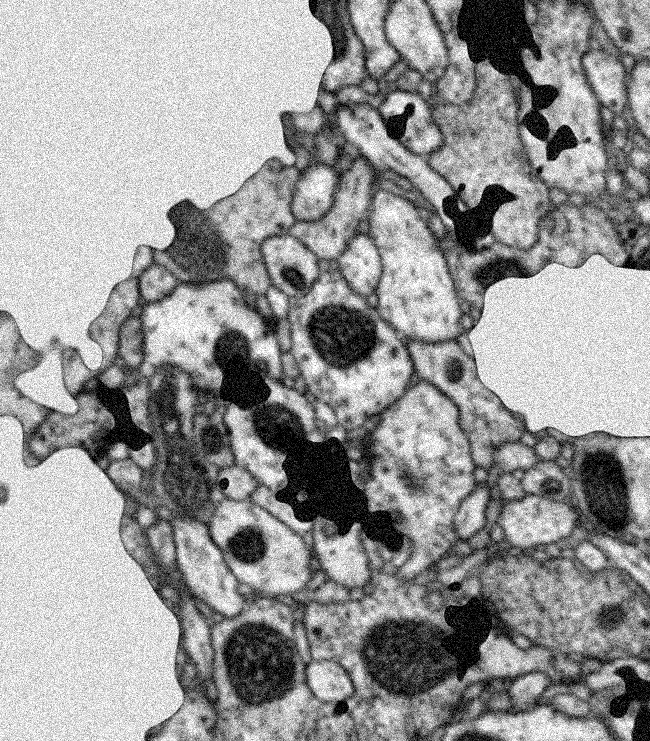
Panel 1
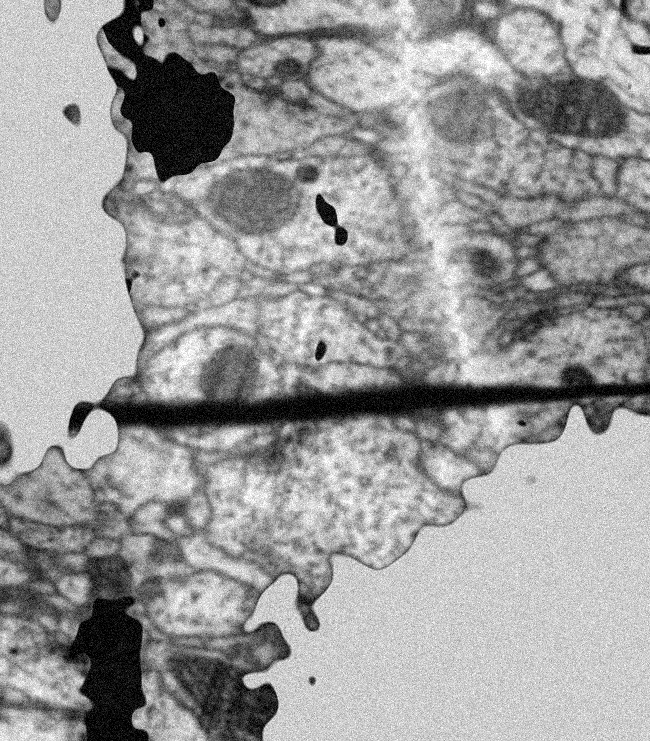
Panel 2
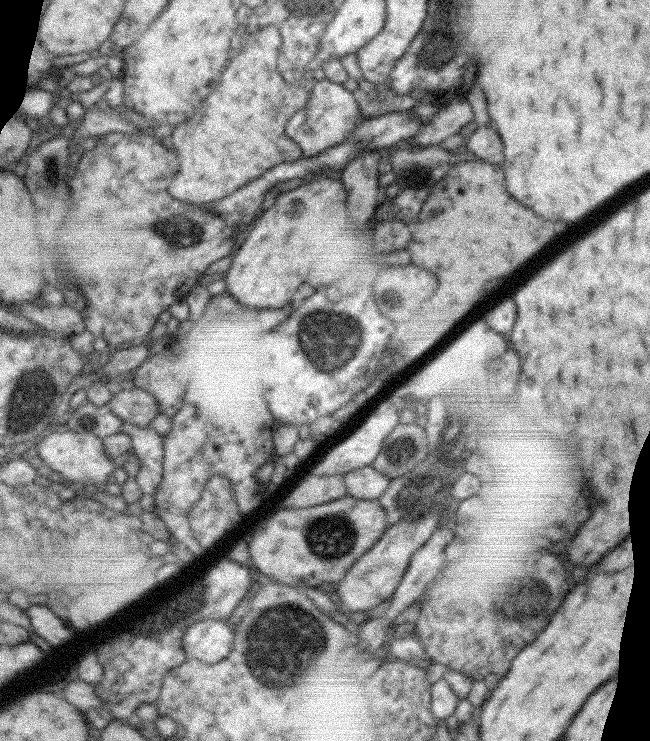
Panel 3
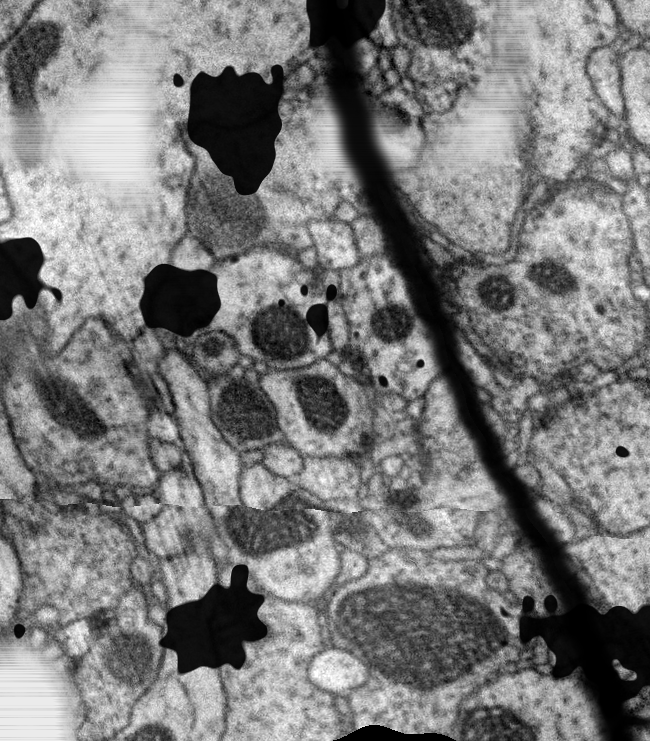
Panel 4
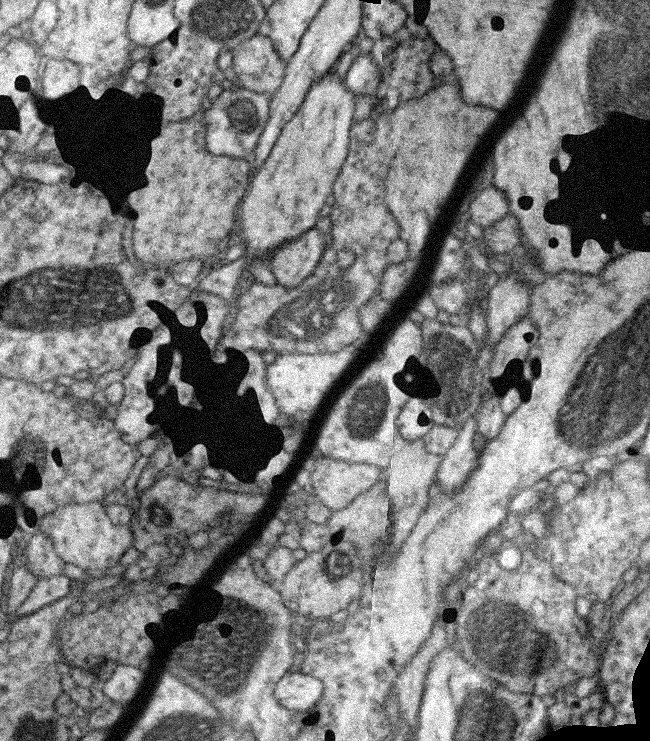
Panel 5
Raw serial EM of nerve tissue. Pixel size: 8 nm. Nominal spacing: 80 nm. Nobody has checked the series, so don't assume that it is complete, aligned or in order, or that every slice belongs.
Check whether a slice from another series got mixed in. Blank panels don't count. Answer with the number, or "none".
2

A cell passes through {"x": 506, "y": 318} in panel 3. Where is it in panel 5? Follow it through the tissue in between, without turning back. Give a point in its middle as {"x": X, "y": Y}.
{"x": 488, "y": 208}

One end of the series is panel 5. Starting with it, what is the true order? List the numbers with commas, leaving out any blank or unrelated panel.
5, 4, 3, 1

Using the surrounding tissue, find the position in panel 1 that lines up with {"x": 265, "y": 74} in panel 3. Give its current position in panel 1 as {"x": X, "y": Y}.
{"x": 481, "y": 99}

